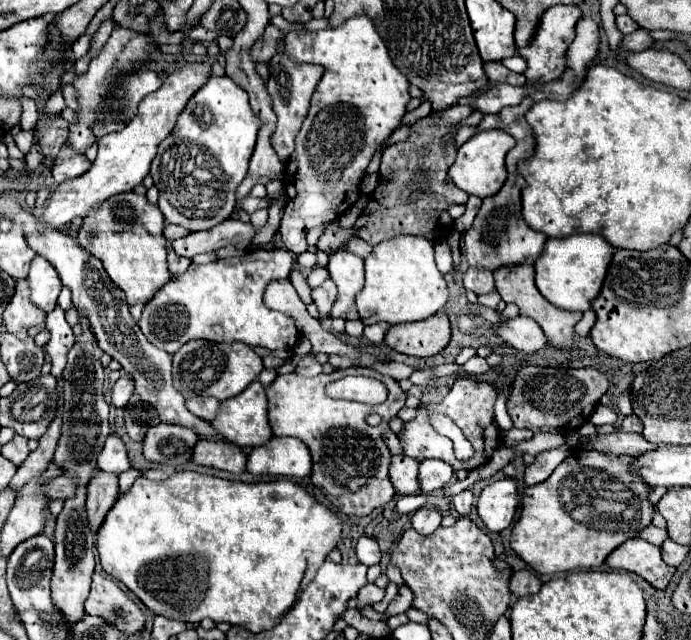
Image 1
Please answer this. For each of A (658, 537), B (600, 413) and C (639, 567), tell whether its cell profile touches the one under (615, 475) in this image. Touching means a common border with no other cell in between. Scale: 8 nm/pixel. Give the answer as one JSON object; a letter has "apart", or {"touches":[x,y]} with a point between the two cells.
{"A":{"touches":[644,528]},"B":"apart","C":{"touches":[619,546]}}

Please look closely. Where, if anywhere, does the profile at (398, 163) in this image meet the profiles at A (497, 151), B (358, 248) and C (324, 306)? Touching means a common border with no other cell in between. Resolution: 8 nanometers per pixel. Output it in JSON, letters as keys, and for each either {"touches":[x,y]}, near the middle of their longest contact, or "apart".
{"A":{"touches":[450,177]},"B":{"touches":[364,240]},"C":"apart"}

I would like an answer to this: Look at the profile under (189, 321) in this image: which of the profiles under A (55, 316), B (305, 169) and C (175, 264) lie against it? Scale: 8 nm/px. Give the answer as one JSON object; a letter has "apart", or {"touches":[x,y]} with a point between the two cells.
{"A":"apart","B":{"touches":[290,250]},"C":{"touches":[184,271]}}

